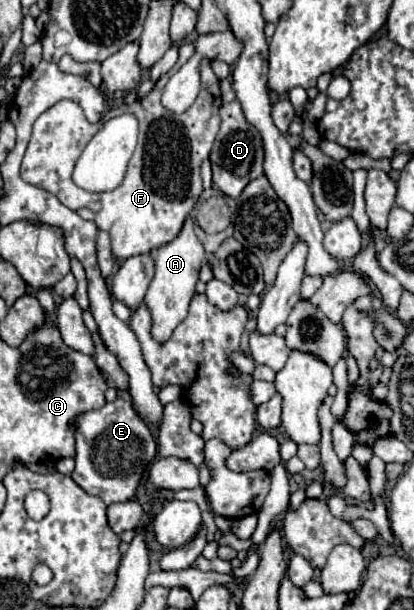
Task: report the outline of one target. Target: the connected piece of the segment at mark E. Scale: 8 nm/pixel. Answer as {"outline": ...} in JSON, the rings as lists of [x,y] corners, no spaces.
{"outline":[[[117,398],[113,402],[107,402],[103,408],[91,410],[89,414],[83,414],[81,418],[77,418],[75,442],[77,442],[77,454],[75,454],[73,480],[87,494],[101,498],[107,506],[133,498],[133,494],[137,490],[137,484],[139,484],[147,464],[157,454],[157,442],[155,442],[155,436],[153,436],[151,428],[137,416],[137,412],[133,410],[133,406],[131,406],[131,402],[127,398]]]}

